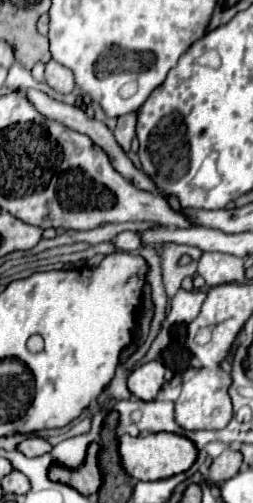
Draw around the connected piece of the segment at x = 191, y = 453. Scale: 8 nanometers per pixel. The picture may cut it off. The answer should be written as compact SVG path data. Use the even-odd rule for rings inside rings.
M156 432L146 436L118 436L118 452L122 460L122 468L134 478L134 480L162 480L170 478L174 474L180 474L192 466L196 460L194 444L178 434L172 432Z

